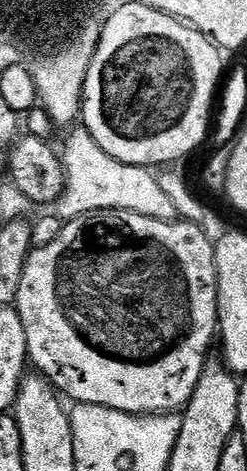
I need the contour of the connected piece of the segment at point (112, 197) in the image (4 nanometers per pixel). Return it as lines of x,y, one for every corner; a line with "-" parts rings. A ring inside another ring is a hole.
82,125
72,128
68,134
61,153
67,172
67,187
55,207
62,220
75,221
83,215
108,212
107,209
137,212
155,220
174,222
178,218
173,201
162,192
158,178
148,168
130,166
109,157

